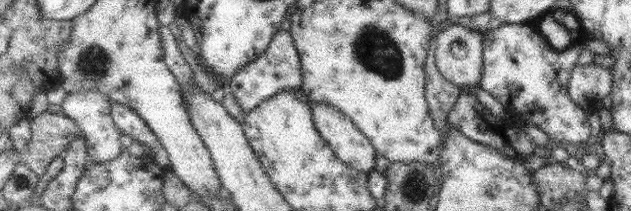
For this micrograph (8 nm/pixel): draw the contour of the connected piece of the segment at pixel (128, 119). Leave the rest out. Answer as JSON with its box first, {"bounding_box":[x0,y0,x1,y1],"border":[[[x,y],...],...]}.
{"bounding_box":[112,103,174,171],"border":[[[116,103],[112,108],[112,115],[114,115],[114,120],[118,122],[119,129],[123,134],[152,147],[156,151],[154,154],[156,162],[168,171],[173,170],[174,166],[172,166],[168,150],[164,148],[164,144],[152,130],[152,127],[148,125],[148,121],[136,109],[126,104]]]}

